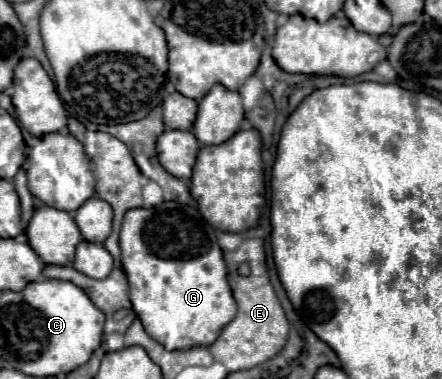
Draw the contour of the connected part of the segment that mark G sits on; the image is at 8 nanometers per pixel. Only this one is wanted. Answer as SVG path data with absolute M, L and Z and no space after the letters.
M174 201L162 203L152 209L130 209L124 215L120 231L122 267L130 283L130 301L142 321L146 333L162 343L168 351L212 345L222 327L234 319L236 301L228 285L226 263L216 239L216 231L200 217L200 213L188 205Z

